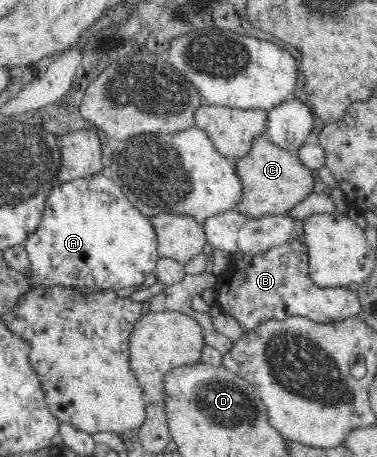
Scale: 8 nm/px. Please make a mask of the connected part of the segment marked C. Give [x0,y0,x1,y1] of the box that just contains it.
[234,136,314,217]

